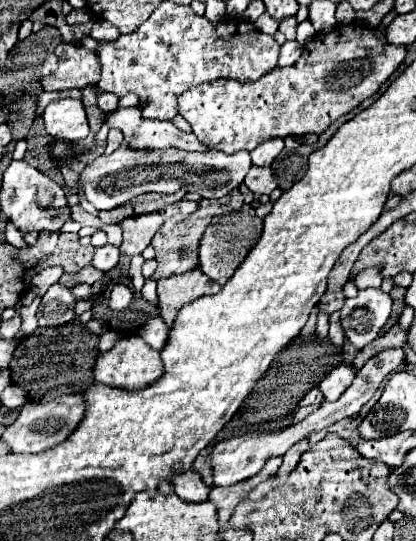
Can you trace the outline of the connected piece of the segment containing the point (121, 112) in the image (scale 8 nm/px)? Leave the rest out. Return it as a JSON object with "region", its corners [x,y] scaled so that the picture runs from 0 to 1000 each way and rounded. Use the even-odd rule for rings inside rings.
{"region":[[[291,198],[257,209],[257,231],[286,238],[300,261],[325,275],[425,272],[445,279],[493,279],[498,272],[459,246],[430,242],[411,224],[368,224],[339,213],[329,198]]]}

